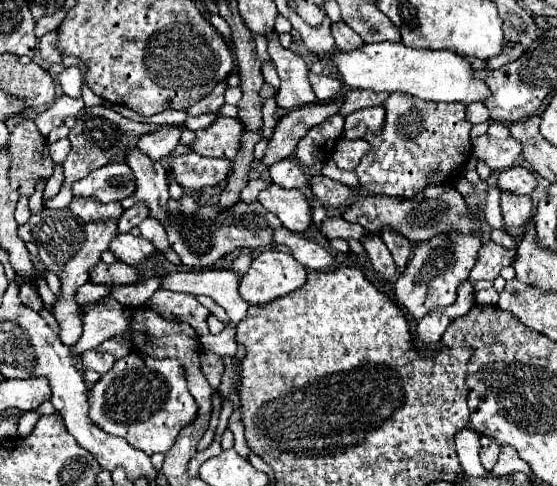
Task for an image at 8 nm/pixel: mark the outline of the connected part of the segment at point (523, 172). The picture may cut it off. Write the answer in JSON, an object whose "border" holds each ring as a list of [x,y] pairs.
{"border":[[[516,165],[498,175],[498,189],[506,189],[520,195],[530,195],[538,185],[538,179],[532,171]]]}

